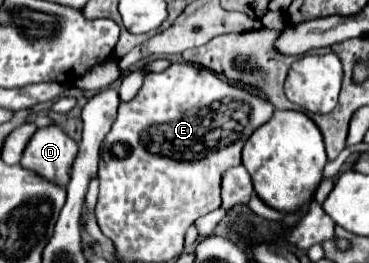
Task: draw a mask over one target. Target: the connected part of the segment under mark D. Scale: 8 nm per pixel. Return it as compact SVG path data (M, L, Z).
M59 125L41 127L29 141L21 165L59 187L65 187L71 179L69 169L75 161L77 149L77 141L65 135Z

